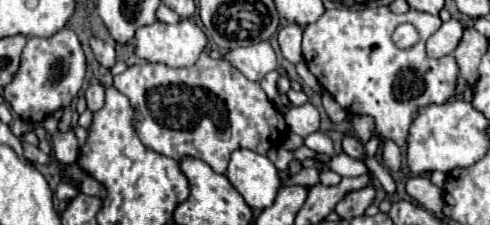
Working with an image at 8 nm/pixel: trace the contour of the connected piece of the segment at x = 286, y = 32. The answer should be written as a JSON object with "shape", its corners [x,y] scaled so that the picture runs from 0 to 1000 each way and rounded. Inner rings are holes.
{"shape":[[[588,107],[567,142],[567,187],[576,213],[576,240],[584,267],[592,267],[596,284],[616,276],[616,116],[608,107]]]}

